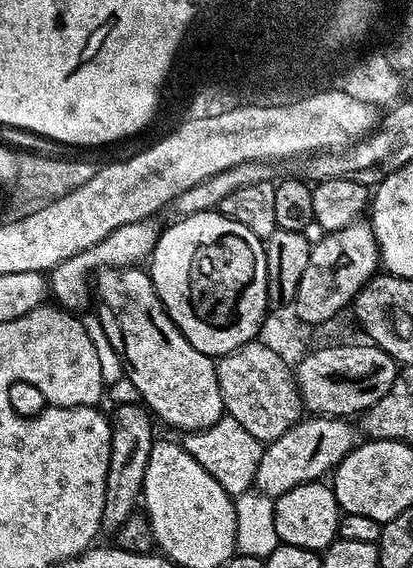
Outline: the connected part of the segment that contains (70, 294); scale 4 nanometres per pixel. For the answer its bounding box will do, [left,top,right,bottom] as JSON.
[48,220,160,312]

